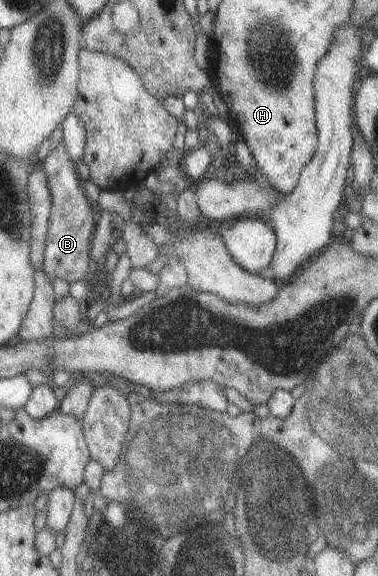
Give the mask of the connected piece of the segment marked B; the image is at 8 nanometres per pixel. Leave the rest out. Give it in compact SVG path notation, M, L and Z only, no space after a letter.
M62 143L50 149L39 166L47 178L51 200L40 268L51 282L57 277L67 283L90 281L93 262L89 258L89 238L93 235L97 218L96 206L85 196L83 183L75 172L75 162L69 159Z

